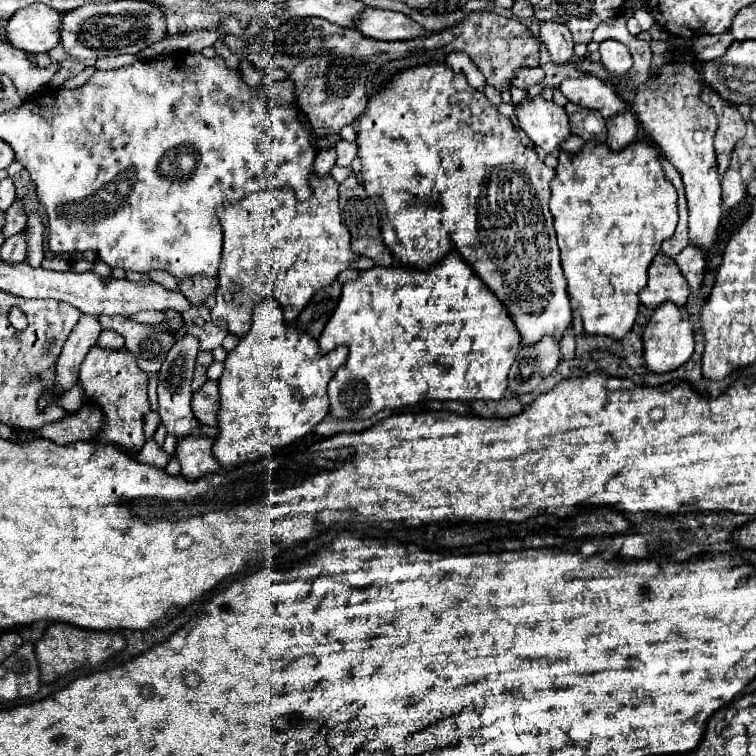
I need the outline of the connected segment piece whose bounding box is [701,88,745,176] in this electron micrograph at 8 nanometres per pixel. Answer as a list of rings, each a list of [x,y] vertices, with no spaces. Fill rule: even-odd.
[[[705,88],[701,98],[713,106],[717,116],[721,116],[719,130],[715,134],[715,152],[717,152],[719,174],[723,176],[725,170],[729,168],[729,160],[731,160],[731,152],[735,144],[745,136],[745,120],[741,112],[737,110],[737,106],[719,98],[719,94],[715,94],[711,88]]]

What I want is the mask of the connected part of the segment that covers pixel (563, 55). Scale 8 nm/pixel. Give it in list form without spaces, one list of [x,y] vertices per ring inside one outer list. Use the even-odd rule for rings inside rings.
[[[555,20],[539,22],[541,42],[545,42],[555,64],[567,64],[573,58],[573,36],[567,26]]]

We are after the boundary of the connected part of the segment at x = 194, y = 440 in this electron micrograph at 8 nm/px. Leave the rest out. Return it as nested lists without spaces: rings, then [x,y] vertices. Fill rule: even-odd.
[[[187,436],[177,444],[175,458],[181,464],[181,474],[187,480],[197,480],[205,474],[221,472],[221,464],[213,458],[213,438],[209,436]]]

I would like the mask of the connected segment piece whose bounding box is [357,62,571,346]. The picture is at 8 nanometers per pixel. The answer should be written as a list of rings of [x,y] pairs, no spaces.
[[[433,62],[433,64],[421,64],[407,70],[401,70],[399,74],[391,76],[387,82],[383,82],[379,88],[375,88],[369,94],[369,104],[361,118],[357,120],[357,146],[359,146],[359,158],[361,158],[361,174],[363,174],[363,186],[369,194],[369,198],[375,202],[381,222],[381,236],[387,248],[393,252],[393,256],[409,266],[409,268],[421,268],[427,270],[433,264],[441,260],[441,256],[449,252],[459,252],[463,260],[469,262],[469,266],[475,270],[475,274],[495,292],[499,300],[503,300],[505,308],[509,310],[515,326],[519,328],[519,334],[523,338],[523,344],[535,344],[535,340],[541,340],[545,334],[553,334],[561,338],[569,326],[571,326],[571,304],[567,296],[567,282],[561,270],[561,256],[557,248],[555,228],[553,228],[553,216],[549,212],[549,184],[555,178],[555,170],[549,168],[533,148],[527,148],[521,144],[517,130],[513,128],[511,120],[501,116],[497,112],[497,106],[489,104],[483,92],[469,86],[467,78],[461,74],[455,74],[451,66]]]

